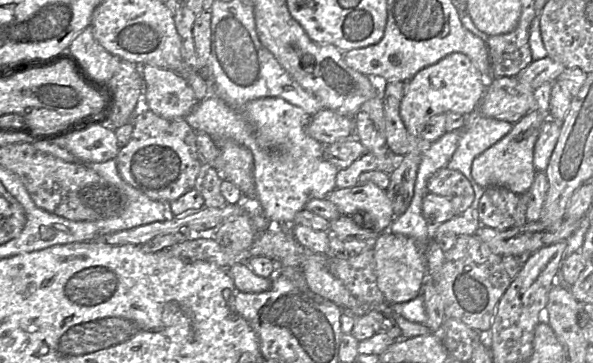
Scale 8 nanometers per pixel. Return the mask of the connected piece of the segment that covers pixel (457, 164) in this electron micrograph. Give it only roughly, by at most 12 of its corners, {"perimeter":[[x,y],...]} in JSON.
{"perimeter":[[469,114],[447,167],[471,183],[476,212],[484,188],[472,177],[473,160],[513,124]]}

